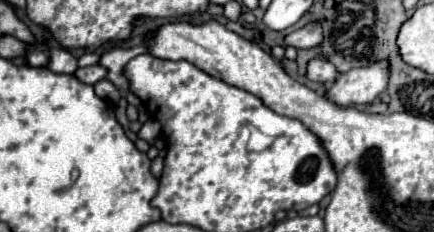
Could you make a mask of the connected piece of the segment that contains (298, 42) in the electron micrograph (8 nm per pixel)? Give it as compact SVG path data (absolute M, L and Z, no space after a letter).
M311 21L311 25L305 25L305 27L297 29L295 33L287 35L285 43L293 45L295 49L311 49L311 47L321 45L321 39L323 39L321 25L317 21Z

